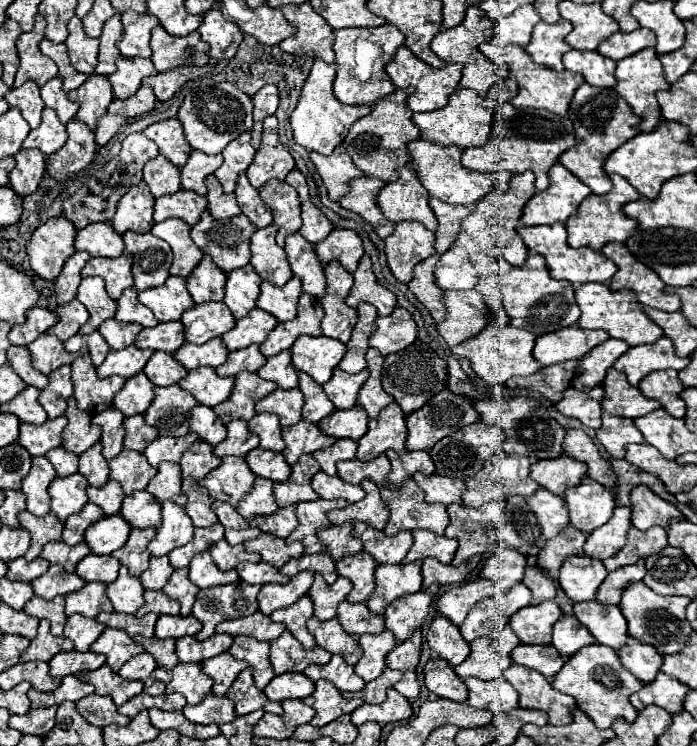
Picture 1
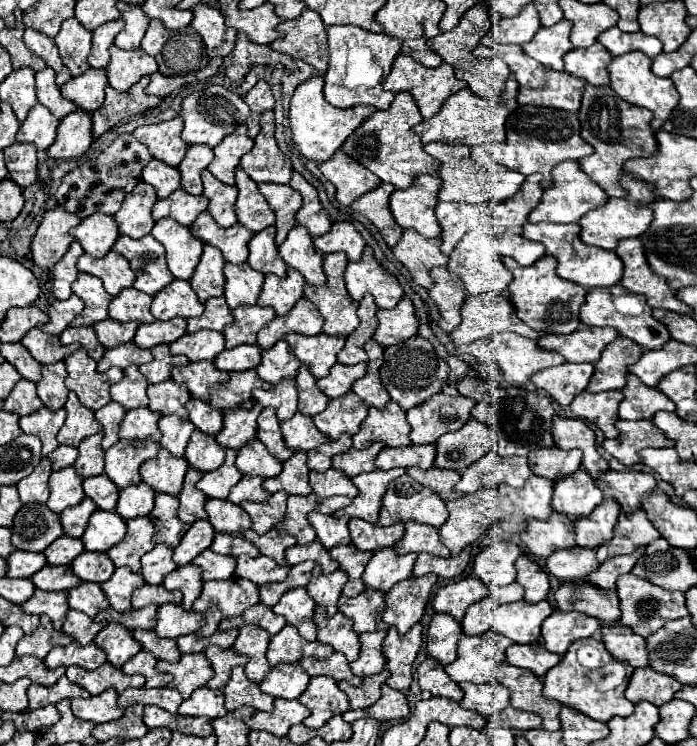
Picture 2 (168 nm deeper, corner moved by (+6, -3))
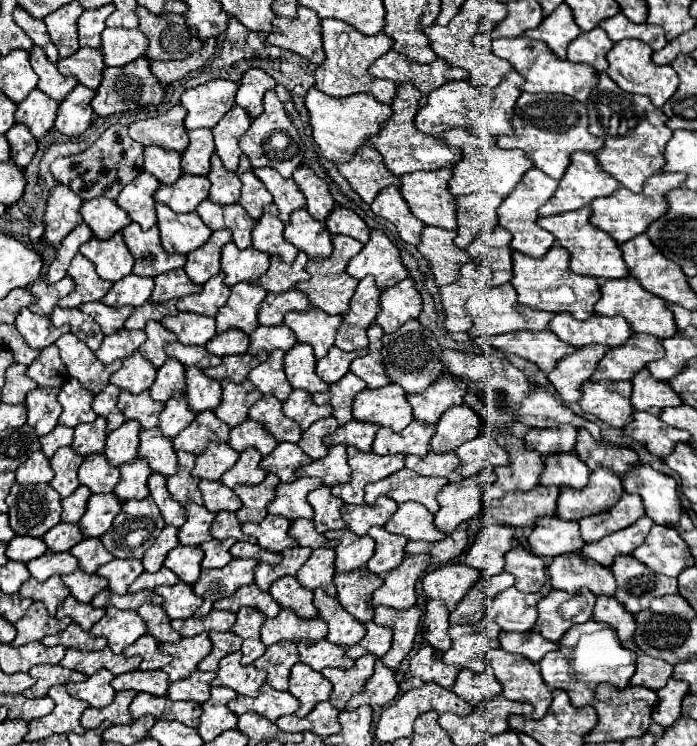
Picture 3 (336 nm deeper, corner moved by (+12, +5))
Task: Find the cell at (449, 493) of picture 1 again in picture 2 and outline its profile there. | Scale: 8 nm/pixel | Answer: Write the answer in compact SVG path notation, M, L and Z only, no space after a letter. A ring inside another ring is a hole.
M410 467L406 469L406 473L416 479L420 485L424 487L430 487L432 491L440 493L444 501L452 501L452 499L458 499L460 495L452 489L454 483L458 483L460 479L460 473L458 471L442 471L438 467L432 467L428 471L420 469L420 467Z

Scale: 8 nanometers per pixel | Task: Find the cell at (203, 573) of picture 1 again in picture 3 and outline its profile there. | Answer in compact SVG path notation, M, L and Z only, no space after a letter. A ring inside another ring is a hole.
M226 539L226 541L208 541L202 543L200 549L204 551L204 559L202 559L202 567L206 569L216 569L216 567L224 567L232 557L228 553L228 549L234 545L234 539Z

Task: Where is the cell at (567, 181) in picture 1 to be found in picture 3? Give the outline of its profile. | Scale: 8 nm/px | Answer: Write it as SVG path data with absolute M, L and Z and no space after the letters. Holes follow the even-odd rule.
M576 151L570 155L570 165L558 183L554 195L538 209L542 217L558 215L586 207L596 197L612 195L618 189L616 179L604 175L592 153Z

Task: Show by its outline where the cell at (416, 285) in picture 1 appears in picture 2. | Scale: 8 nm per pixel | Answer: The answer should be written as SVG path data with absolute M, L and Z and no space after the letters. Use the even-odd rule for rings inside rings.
M436 267L432 269L432 277L436 279L436 285L430 289L432 301L440 307L440 329L446 331L448 335L462 323L460 317L460 307L470 293L462 287L460 277L454 275L452 271L446 271L446 267Z

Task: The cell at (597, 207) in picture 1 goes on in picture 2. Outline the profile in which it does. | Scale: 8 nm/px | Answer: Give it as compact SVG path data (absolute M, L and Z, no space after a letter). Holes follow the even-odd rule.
M624 175L620 181L622 181L622 187L628 189L628 195L624 199L610 199L610 203L596 207L594 211L590 211L582 217L580 237L584 243L604 247L604 249L614 249L618 245L618 241L628 239L628 237L640 237L646 231L646 227L650 227L652 211L650 211L648 203L652 203L656 199L654 187L650 187L650 183L642 183L642 179L634 179L630 175Z

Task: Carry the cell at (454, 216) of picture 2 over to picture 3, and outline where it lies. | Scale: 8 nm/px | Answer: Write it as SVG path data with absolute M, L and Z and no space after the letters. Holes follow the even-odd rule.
M472 193L472 195L462 195L454 199L456 205L456 221L458 221L458 229L456 229L456 239L454 243L464 249L474 235L480 229L494 229L498 225L498 203L502 199L492 199L488 195L482 193Z

